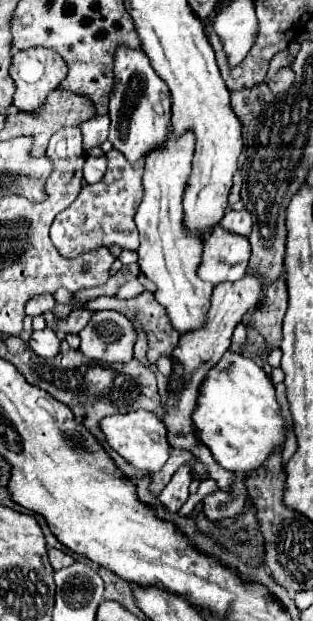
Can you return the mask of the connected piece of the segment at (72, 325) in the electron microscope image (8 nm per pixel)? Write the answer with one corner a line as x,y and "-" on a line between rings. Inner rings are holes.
74,308
68,316
64,318
58,318
54,316
54,324
58,328
58,332
64,332
64,334
78,334
90,320
90,310
80,310
80,308

